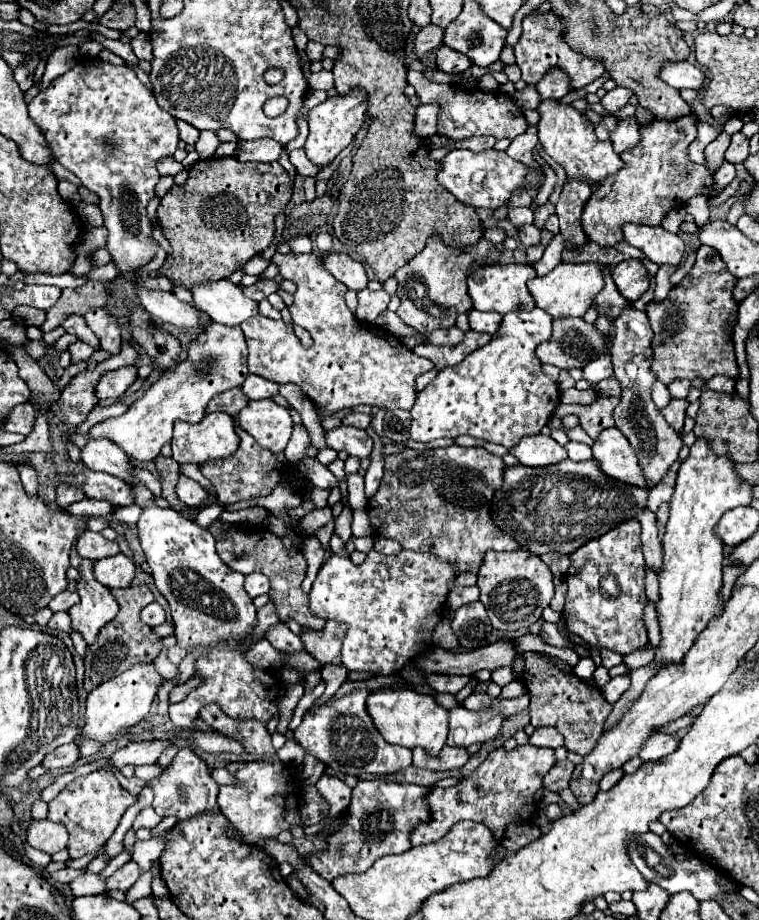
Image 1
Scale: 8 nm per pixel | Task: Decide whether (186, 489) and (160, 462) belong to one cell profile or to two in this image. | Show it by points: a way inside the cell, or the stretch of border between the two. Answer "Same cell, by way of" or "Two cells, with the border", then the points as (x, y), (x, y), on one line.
Two cells, with the border (180, 474), (179, 480), (177, 481), (175, 493), (177, 494), (177, 499), (179, 499), (181, 503), (184, 503), (188, 507)

